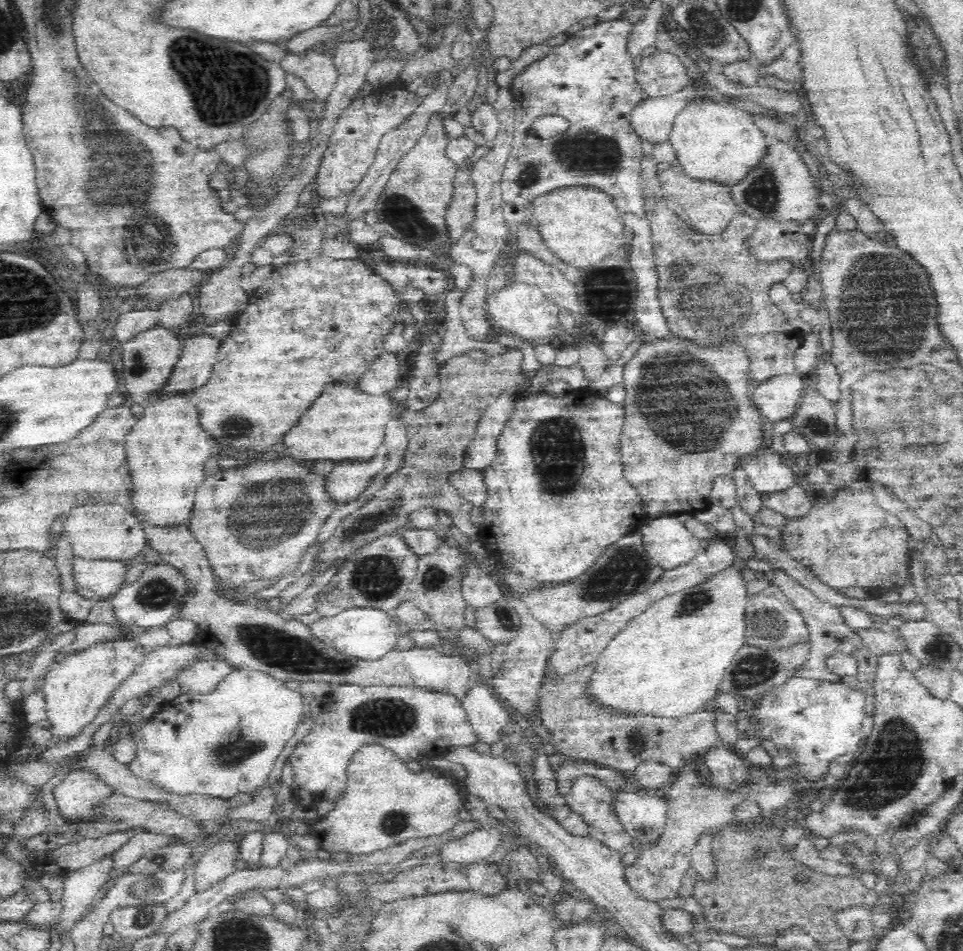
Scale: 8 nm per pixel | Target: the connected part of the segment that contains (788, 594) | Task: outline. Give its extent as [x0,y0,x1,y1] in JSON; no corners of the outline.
[771,566,862,682]

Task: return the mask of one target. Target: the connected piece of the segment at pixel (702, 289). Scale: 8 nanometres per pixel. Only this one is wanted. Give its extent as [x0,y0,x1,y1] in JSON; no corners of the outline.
[641,155,803,387]

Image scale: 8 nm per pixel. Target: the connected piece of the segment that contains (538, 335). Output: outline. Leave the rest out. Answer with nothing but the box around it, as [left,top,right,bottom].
[488,284,560,342]

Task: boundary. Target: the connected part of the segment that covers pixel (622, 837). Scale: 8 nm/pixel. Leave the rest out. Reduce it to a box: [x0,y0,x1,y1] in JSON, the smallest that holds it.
[565,772,636,851]

